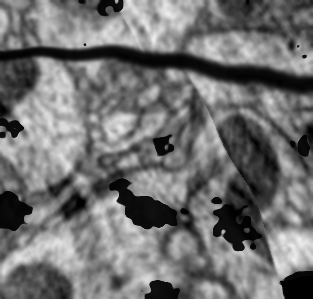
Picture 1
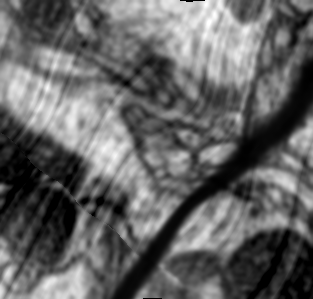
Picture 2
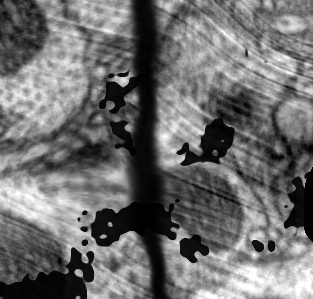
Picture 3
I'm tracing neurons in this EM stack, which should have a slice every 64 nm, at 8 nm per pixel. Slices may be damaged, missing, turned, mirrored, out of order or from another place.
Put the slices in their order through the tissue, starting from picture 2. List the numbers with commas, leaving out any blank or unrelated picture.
2, 1, 3

